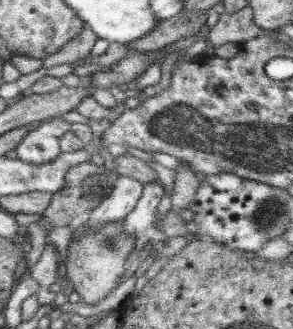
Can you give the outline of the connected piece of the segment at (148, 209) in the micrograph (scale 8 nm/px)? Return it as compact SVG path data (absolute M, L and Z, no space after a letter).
M160 181L147 183L136 207L123 218L123 233L137 234L143 229L152 229L155 223L158 203L165 195L163 184Z

